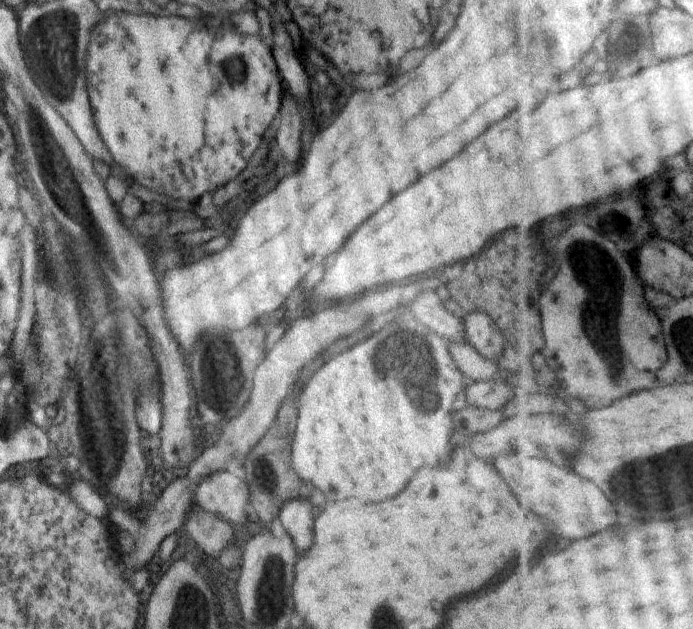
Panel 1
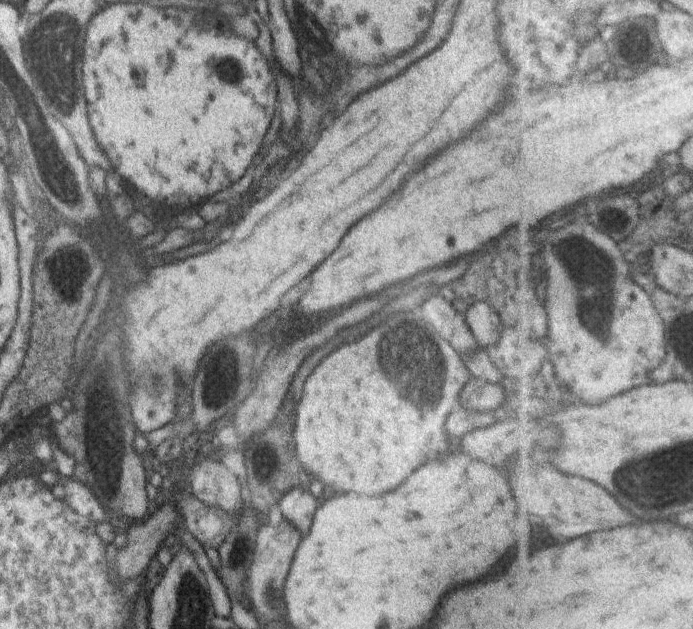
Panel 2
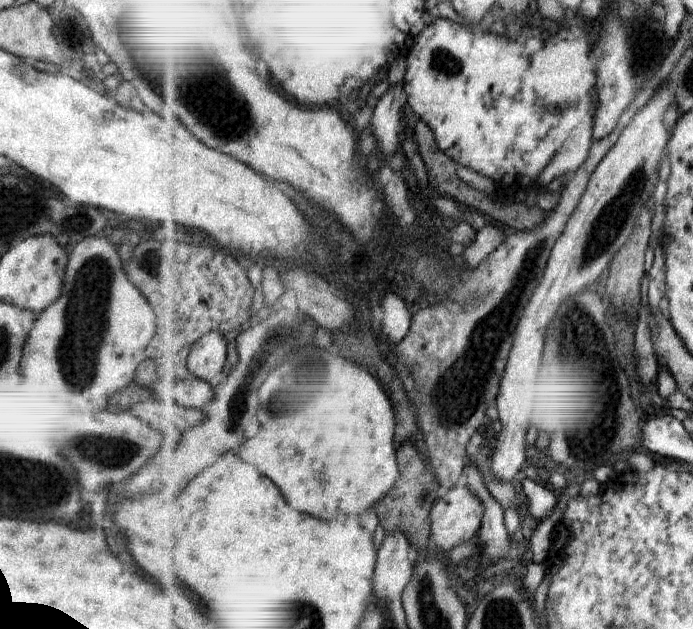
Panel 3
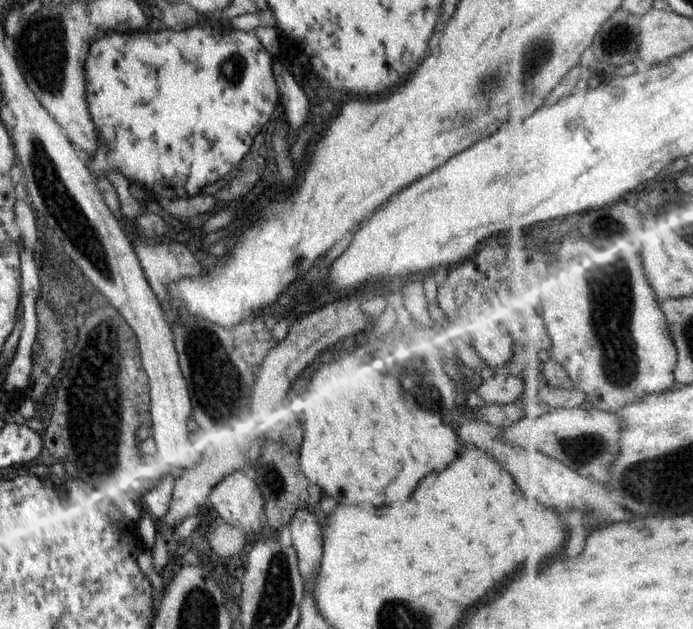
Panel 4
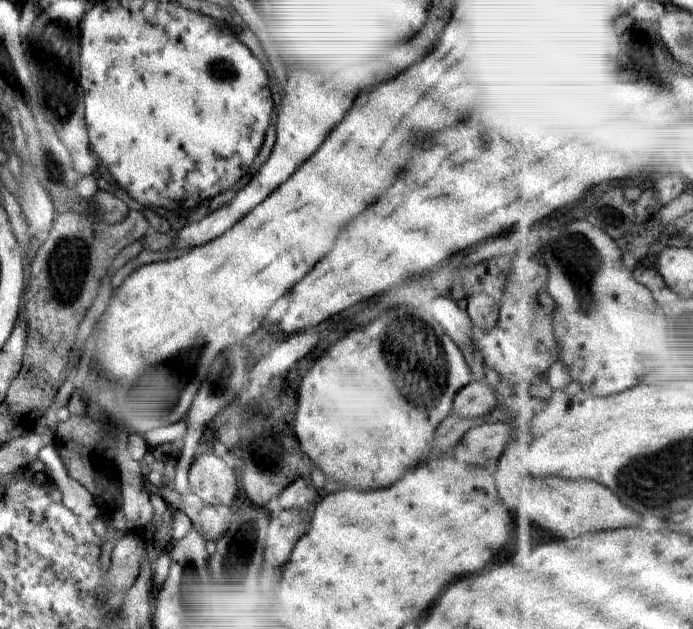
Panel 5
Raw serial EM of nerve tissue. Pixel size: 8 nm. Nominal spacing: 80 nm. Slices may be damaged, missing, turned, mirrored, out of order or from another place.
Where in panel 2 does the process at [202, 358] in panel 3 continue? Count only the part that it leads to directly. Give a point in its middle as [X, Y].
[486, 325]

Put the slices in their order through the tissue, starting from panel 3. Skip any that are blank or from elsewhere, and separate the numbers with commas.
3, 4, 1, 2, 5

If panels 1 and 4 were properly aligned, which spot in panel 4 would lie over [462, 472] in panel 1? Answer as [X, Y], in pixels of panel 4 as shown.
[470, 468]

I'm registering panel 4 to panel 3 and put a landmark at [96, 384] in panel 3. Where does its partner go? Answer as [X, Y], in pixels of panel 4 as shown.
[604, 380]

